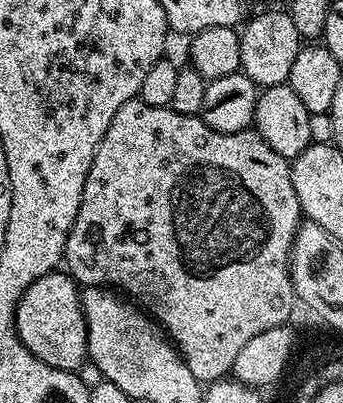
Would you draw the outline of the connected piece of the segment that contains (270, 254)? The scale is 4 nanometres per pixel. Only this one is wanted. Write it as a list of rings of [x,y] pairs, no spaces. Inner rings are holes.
[[[132,99],[128,103],[124,103],[120,107],[120,111],[114,113],[112,123],[108,123],[108,127],[104,131],[104,139],[98,144],[98,149],[93,153],[90,159],[90,170],[82,183],[82,202],[80,207],[74,210],[74,222],[70,228],[70,232],[66,234],[66,247],[64,250],[64,265],[71,277],[78,282],[79,286],[89,287],[92,285],[100,285],[103,287],[113,287],[115,290],[121,291],[127,298],[133,299],[149,316],[158,322],[159,326],[164,330],[165,336],[169,337],[174,348],[181,353],[182,358],[186,361],[188,371],[192,371],[192,375],[196,375],[196,379],[203,383],[213,383],[223,380],[233,370],[236,363],[236,355],[240,355],[240,350],[245,347],[249,341],[256,339],[256,335],[260,335],[264,331],[268,331],[277,325],[287,324],[291,319],[290,312],[296,306],[296,298],[294,295],[294,284],[290,278],[290,249],[294,246],[294,237],[298,234],[298,226],[302,224],[304,214],[300,207],[300,199],[296,199],[296,187],[292,185],[292,175],[290,174],[290,161],[287,158],[276,155],[276,151],[272,151],[272,147],[267,141],[257,133],[253,128],[244,131],[236,131],[235,133],[221,133],[220,131],[212,131],[212,127],[208,127],[203,123],[201,116],[184,115],[180,111],[169,107],[152,107],[148,103],[144,103],[141,99]]]

